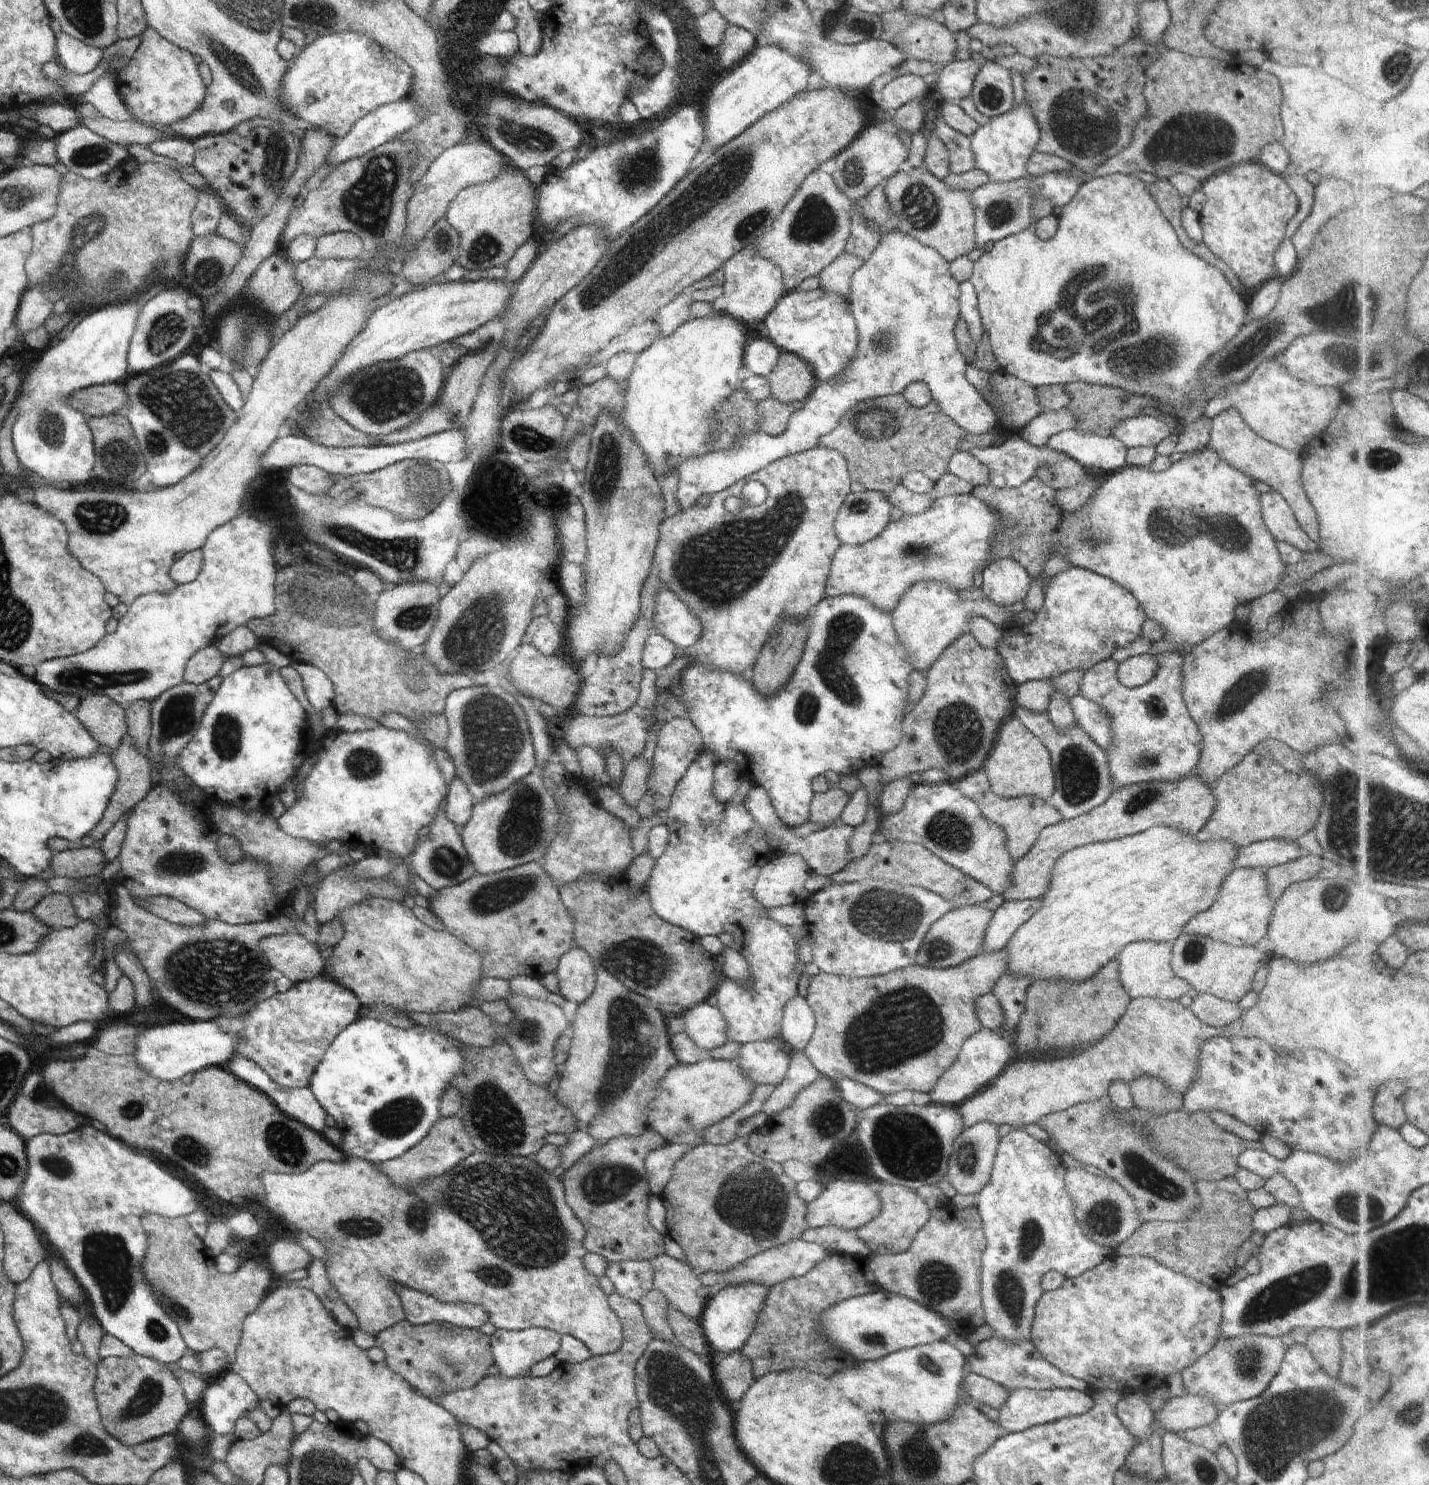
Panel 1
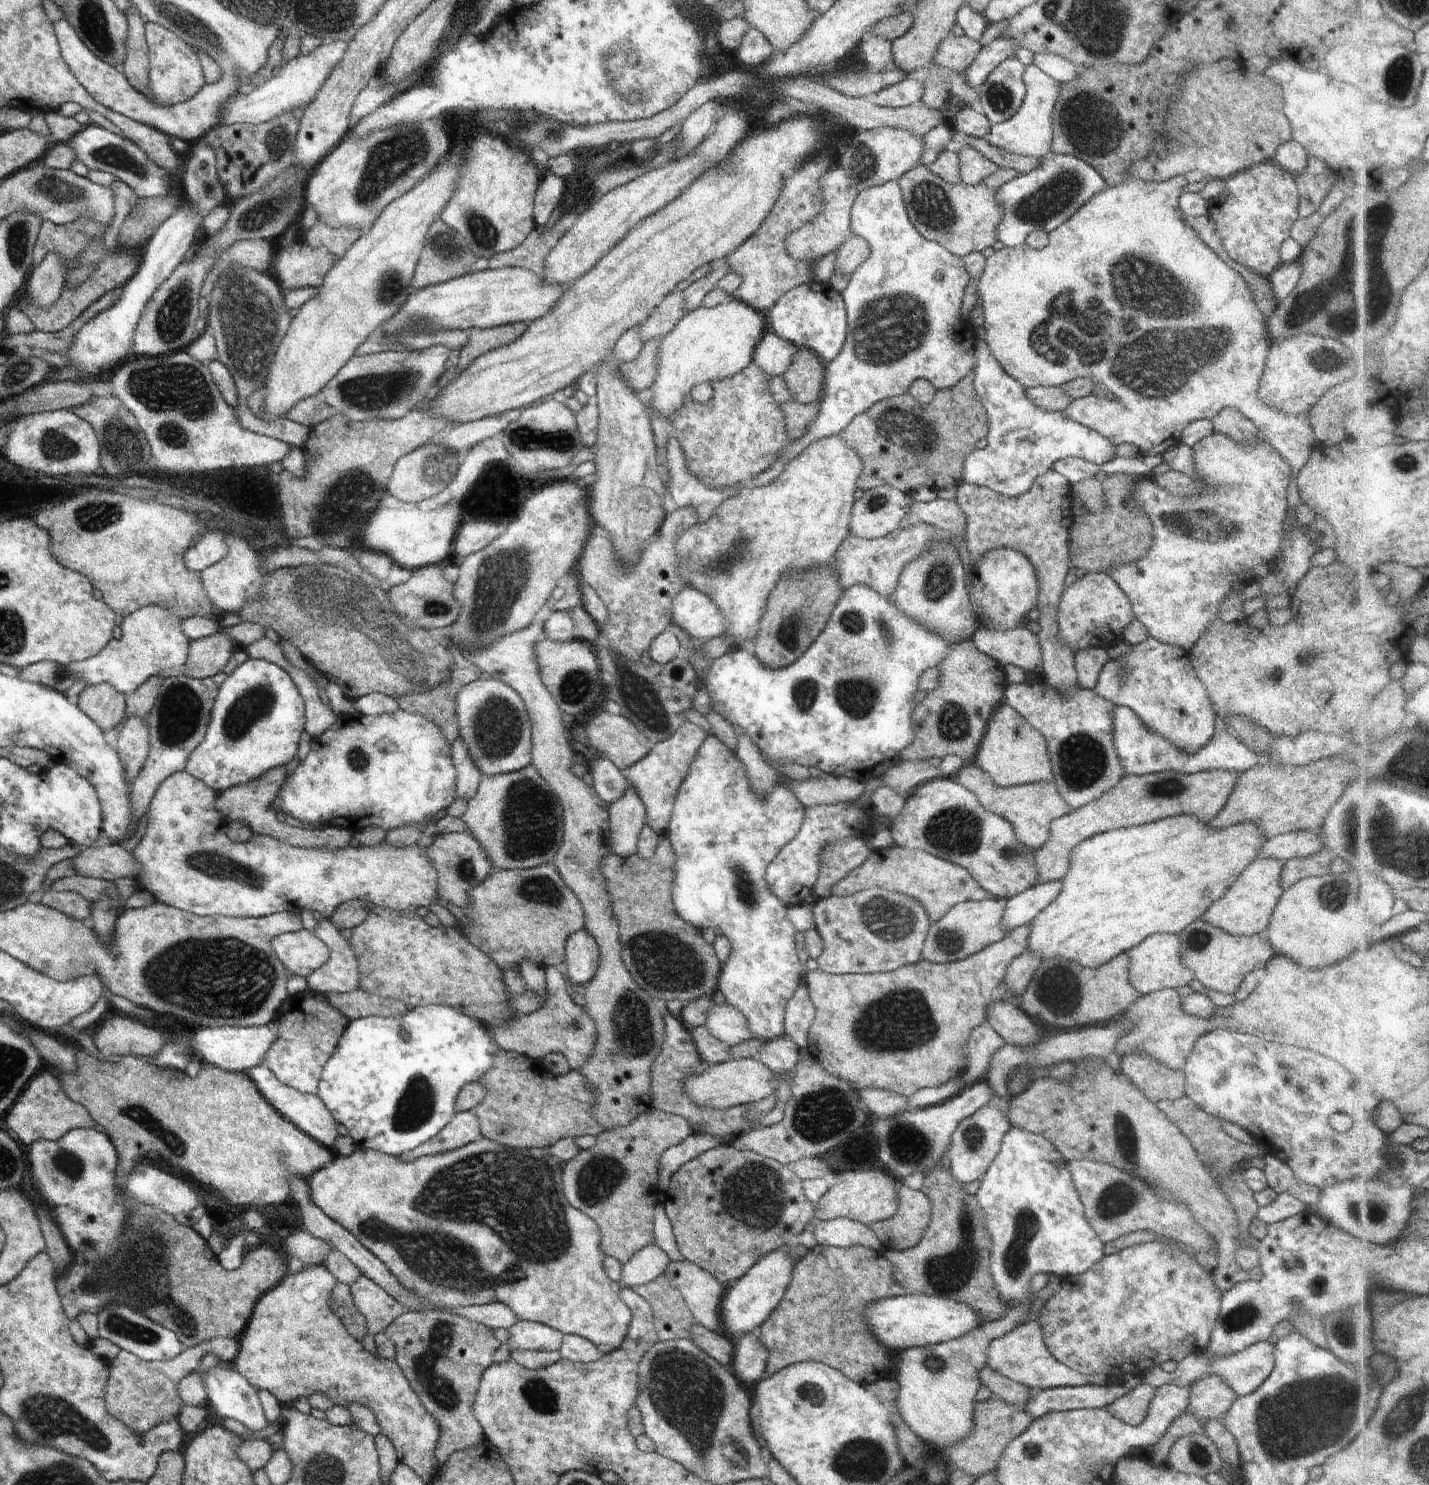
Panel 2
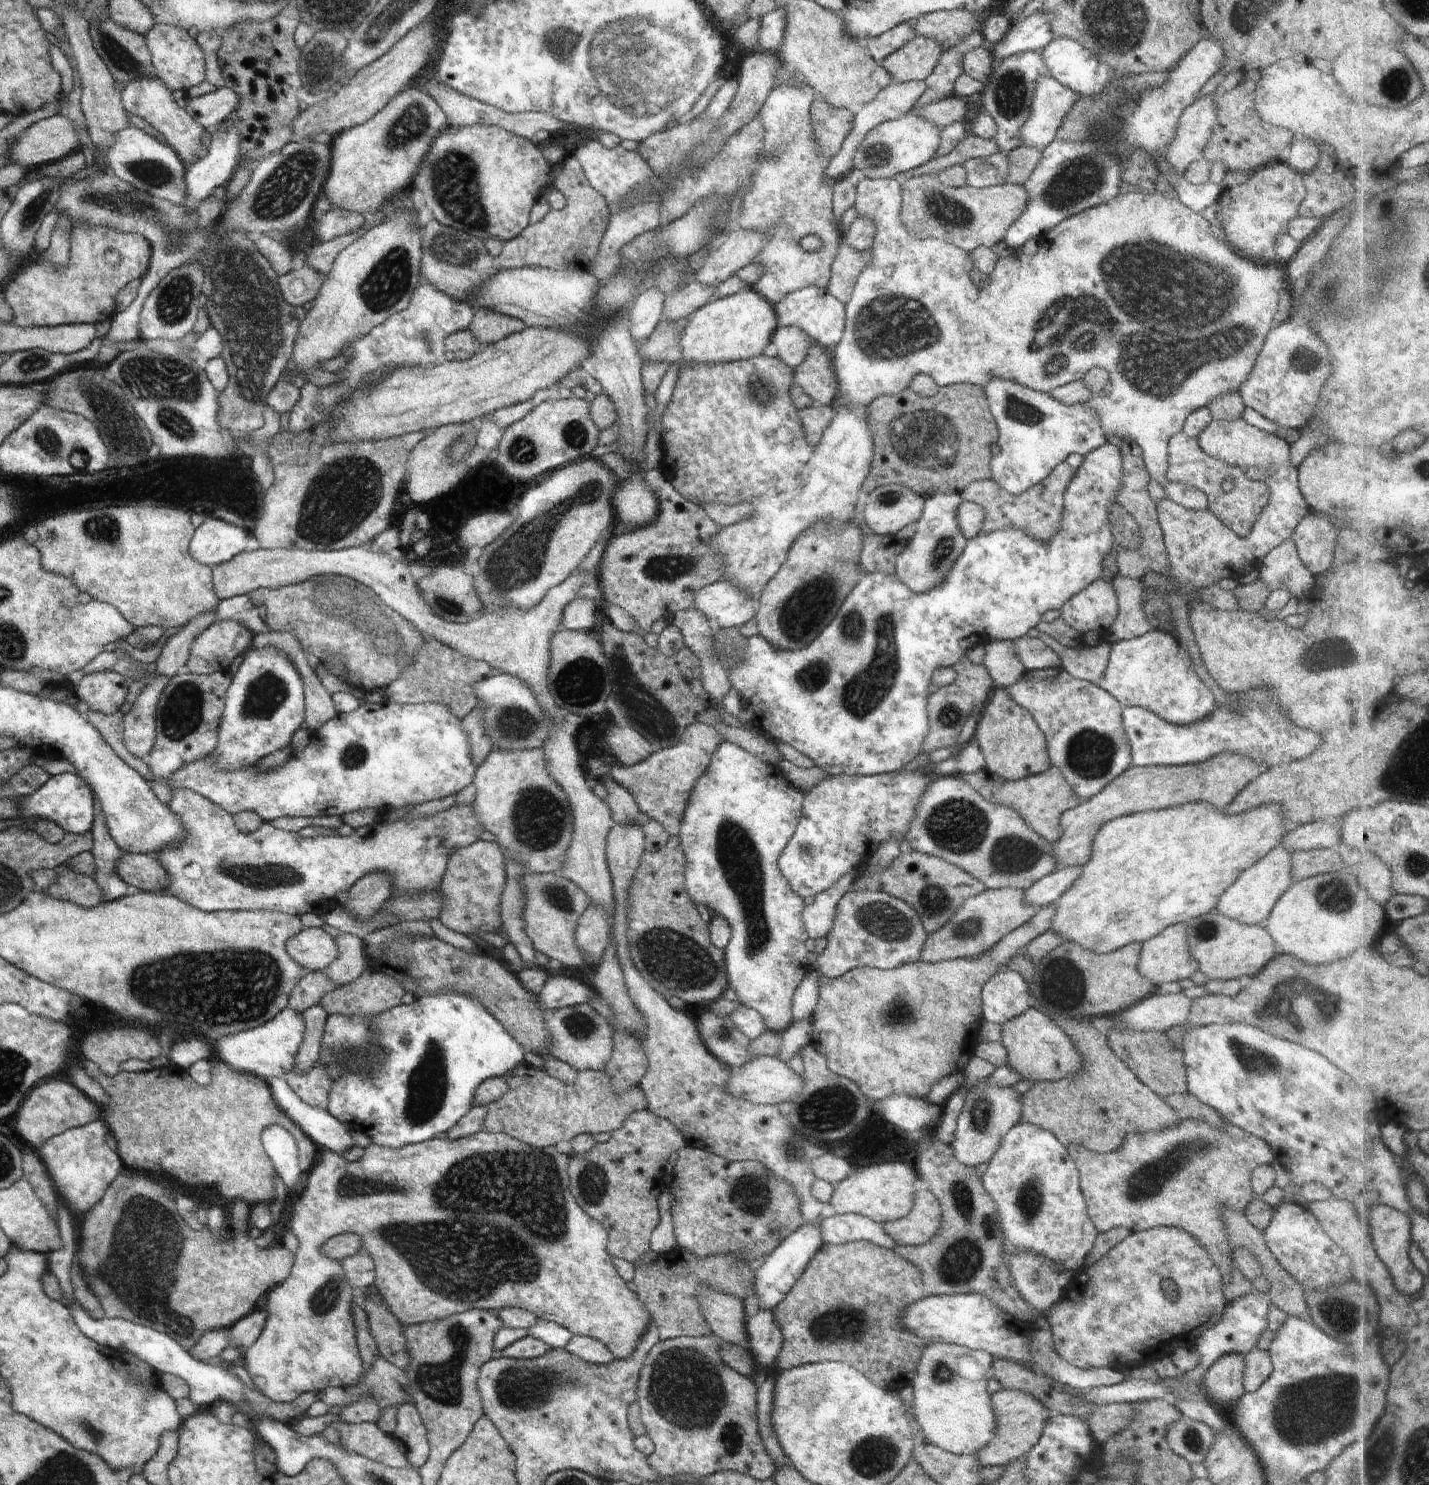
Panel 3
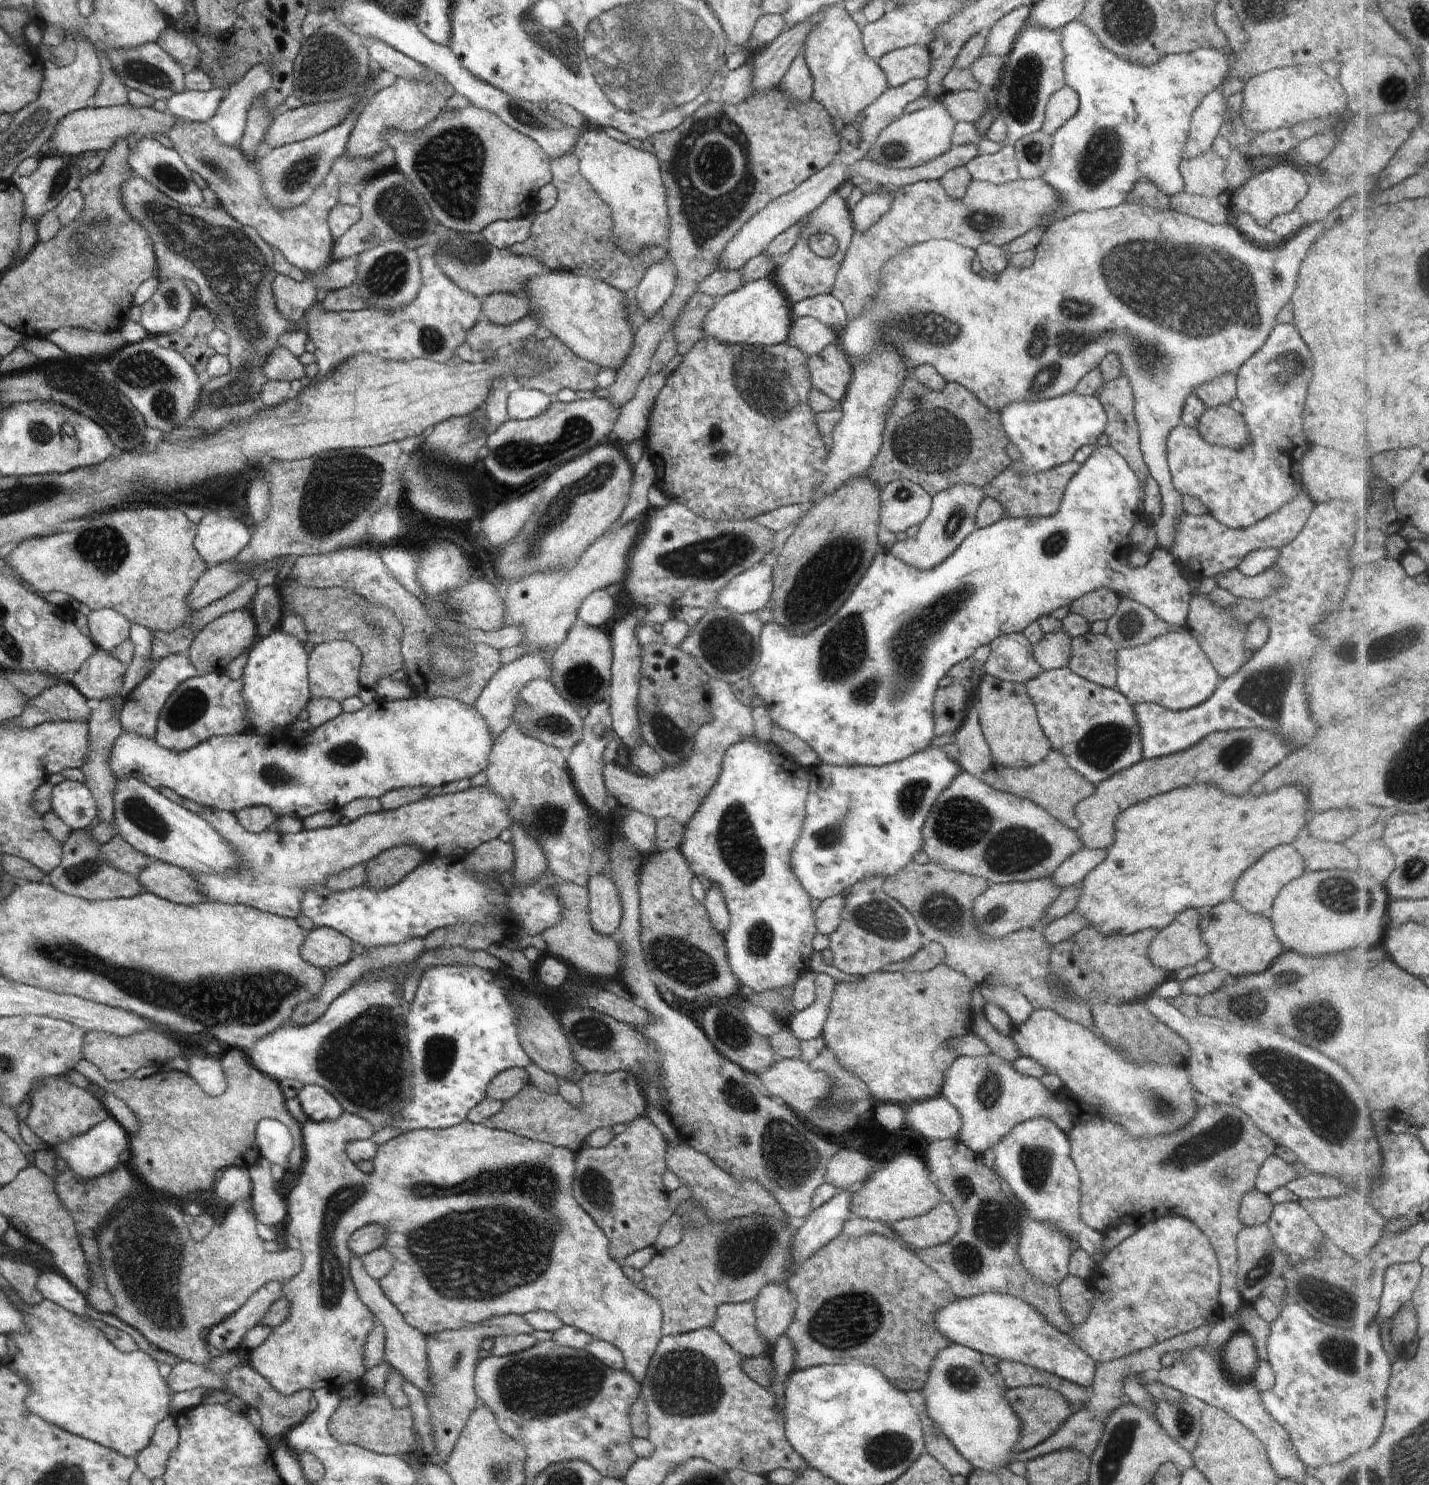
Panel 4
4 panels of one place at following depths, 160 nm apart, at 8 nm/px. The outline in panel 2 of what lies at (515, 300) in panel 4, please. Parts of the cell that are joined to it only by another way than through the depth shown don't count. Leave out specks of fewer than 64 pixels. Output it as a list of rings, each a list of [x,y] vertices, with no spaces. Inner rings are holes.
[[[516,323],[509,325],[502,325],[499,327],[489,329],[479,329],[472,327],[468,330],[469,337],[467,344],[460,348],[459,364],[456,366],[454,374],[448,375],[443,378],[437,386],[443,385],[447,379],[453,379],[472,362],[478,358],[482,353],[495,349],[499,346],[514,342],[526,330],[528,324]]]

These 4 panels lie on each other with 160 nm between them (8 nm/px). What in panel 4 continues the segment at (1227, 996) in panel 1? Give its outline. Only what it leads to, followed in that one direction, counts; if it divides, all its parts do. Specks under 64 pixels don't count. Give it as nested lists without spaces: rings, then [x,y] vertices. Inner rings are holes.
[[[1222,902],[1218,906],[1200,908],[1200,940],[1208,946],[1207,959],[1229,979],[1264,972],[1282,954],[1282,944],[1276,938],[1266,915],[1248,914],[1238,902]]]

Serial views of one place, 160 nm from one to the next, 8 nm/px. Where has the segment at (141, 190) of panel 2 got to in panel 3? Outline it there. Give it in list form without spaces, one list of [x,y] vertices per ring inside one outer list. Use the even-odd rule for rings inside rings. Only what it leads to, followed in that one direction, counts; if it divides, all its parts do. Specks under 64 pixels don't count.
[[[127,127],[116,132],[116,138],[114,138],[112,146],[108,146],[104,160],[108,164],[109,173],[132,184],[136,190],[142,190],[150,196],[166,200],[176,206],[184,204],[186,170],[184,170],[183,163],[171,147],[158,142],[142,130]]]

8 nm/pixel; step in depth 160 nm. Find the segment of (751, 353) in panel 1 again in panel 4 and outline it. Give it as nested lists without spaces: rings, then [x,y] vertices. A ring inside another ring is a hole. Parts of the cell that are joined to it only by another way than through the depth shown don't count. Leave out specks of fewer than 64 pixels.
[[[812,316],[800,317],[792,322],[792,330],[788,334],[788,343],[792,344],[806,358],[816,356],[830,344],[839,343],[840,335],[834,334],[832,328],[822,324]]]

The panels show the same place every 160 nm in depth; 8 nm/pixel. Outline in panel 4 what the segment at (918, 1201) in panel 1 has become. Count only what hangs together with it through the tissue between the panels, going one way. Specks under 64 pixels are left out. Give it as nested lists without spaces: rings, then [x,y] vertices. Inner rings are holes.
[[[940,1200],[928,1214],[890,1222],[887,1225],[910,1248],[926,1249],[942,1246],[958,1232],[958,1216],[954,1208]]]

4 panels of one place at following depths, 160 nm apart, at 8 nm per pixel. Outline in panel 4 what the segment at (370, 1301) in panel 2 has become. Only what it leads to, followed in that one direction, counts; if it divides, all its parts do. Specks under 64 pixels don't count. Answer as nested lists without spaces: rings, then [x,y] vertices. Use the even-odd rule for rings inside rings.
[[[342,1110],[342,1114],[336,1120],[324,1120],[323,1122],[313,1122],[311,1119],[302,1125],[302,1137],[305,1147],[305,1160],[302,1166],[302,1174],[298,1176],[299,1183],[288,1194],[287,1218],[281,1231],[285,1231],[296,1237],[301,1244],[302,1270],[292,1279],[282,1284],[282,1294],[280,1296],[288,1302],[290,1306],[290,1316],[280,1324],[272,1328],[268,1338],[264,1340],[255,1350],[248,1354],[247,1364],[256,1370],[262,1378],[270,1382],[274,1390],[278,1390],[282,1396],[292,1396],[302,1390],[312,1392],[317,1389],[329,1388],[330,1390],[340,1390],[344,1384],[361,1380],[366,1370],[364,1368],[364,1344],[377,1322],[372,1312],[362,1303],[356,1293],[350,1272],[349,1261],[350,1250],[346,1247],[348,1238],[364,1226],[376,1224],[386,1230],[386,1242],[384,1248],[392,1254],[394,1264],[390,1274],[386,1274],[379,1281],[382,1293],[392,1302],[392,1305],[402,1314],[404,1321],[414,1329],[417,1329],[425,1336],[437,1334],[444,1330],[460,1330],[466,1328],[466,1324],[478,1324],[484,1320],[490,1320],[494,1316],[505,1316],[508,1314],[521,1315],[526,1312],[546,1311],[554,1312],[554,1316],[563,1325],[574,1326],[577,1330],[582,1330],[590,1334],[593,1339],[612,1344],[624,1358],[625,1370],[630,1372],[638,1382],[642,1383],[646,1376],[646,1368],[656,1352],[656,1348],[663,1338],[661,1332],[662,1308],[660,1304],[648,1296],[646,1292],[637,1288],[636,1283],[630,1282],[624,1272],[620,1270],[618,1263],[609,1256],[609,1241],[604,1232],[598,1228],[598,1224],[584,1212],[571,1196],[571,1186],[574,1174],[575,1153],[567,1148],[554,1147],[552,1144],[536,1142],[525,1137],[510,1133],[504,1130],[490,1129],[481,1124],[472,1122],[462,1122],[451,1128],[444,1130],[414,1130],[408,1134],[401,1134],[397,1138],[392,1138],[378,1146],[376,1156],[372,1158],[373,1171],[364,1174],[346,1156],[346,1144],[357,1139],[371,1139],[374,1129],[370,1122],[364,1118],[350,1114]]]

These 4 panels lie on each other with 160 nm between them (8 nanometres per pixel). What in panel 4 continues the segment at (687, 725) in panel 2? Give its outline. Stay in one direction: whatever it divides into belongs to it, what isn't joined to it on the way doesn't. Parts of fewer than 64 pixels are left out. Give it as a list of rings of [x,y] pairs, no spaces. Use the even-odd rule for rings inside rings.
[[[710,678],[710,701],[713,720],[704,724],[694,734],[694,748],[678,766],[664,766],[662,772],[647,776],[627,772],[618,764],[604,766],[603,782],[607,795],[614,797],[618,804],[638,810],[654,819],[670,816],[685,826],[700,808],[708,790],[720,776],[720,764],[724,752],[738,742],[755,736],[752,709],[744,706],[732,692],[732,684],[720,678]]]

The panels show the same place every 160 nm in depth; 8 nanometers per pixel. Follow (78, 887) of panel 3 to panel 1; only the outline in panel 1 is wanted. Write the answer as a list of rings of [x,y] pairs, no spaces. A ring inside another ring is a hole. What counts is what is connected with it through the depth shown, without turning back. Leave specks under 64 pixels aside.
[[[46,893],[30,911],[51,929],[70,928],[81,921],[73,902],[64,893]]]

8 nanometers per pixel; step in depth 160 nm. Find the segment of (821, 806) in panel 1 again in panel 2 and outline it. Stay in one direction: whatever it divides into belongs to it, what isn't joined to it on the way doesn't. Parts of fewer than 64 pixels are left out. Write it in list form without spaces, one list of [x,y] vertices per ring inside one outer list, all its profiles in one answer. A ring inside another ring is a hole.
[[[823,774],[800,782],[797,795],[804,807],[856,801],[864,792],[865,783],[850,777]]]

